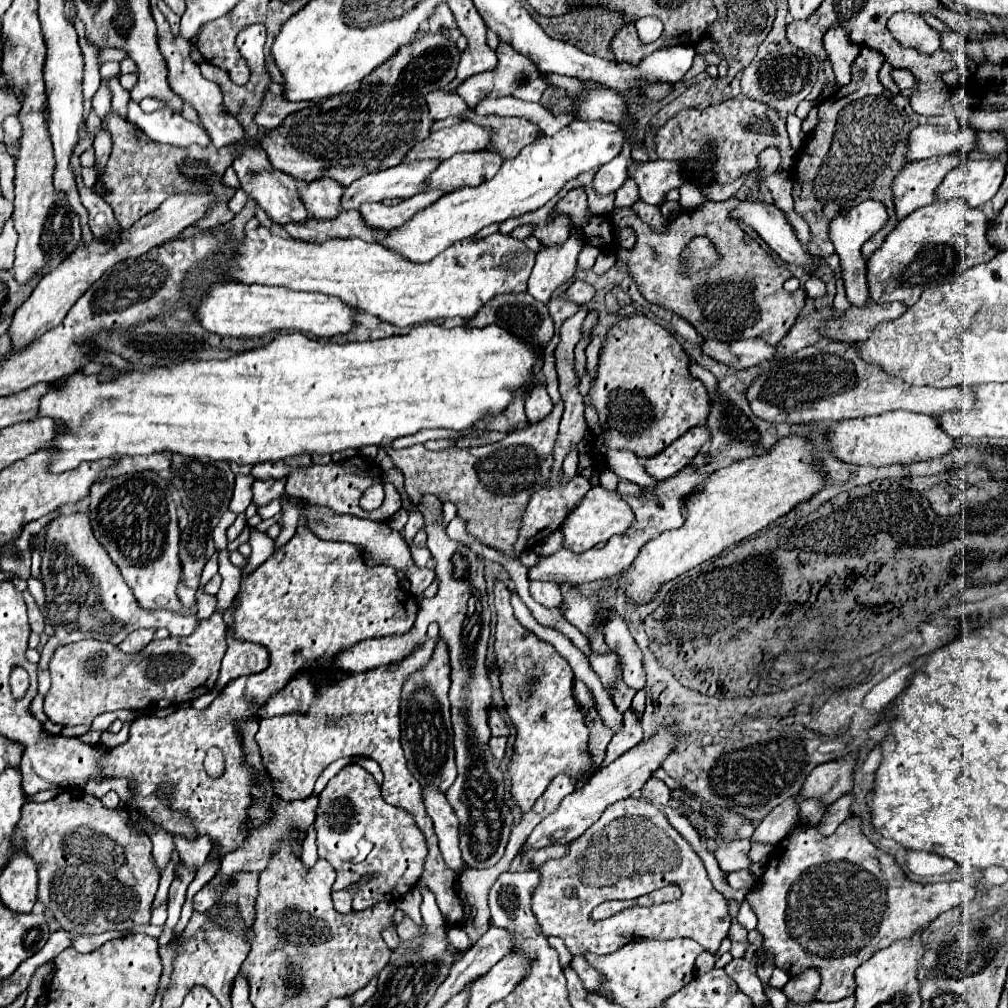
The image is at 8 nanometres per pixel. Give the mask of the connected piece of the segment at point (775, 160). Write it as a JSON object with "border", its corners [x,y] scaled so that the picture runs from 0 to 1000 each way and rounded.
{"border":[[[767,146],[765,148],[761,148],[761,150],[757,150],[757,154],[753,156],[753,160],[755,160],[755,174],[757,176],[753,176],[753,182],[761,176],[761,174],[765,174],[765,172],[769,172],[771,168],[773,168],[773,162],[775,162],[775,154],[773,154],[773,150],[769,150]]]}

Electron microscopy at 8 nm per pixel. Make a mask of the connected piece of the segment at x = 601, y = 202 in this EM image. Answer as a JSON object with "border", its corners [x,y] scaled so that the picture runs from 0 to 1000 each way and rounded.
{"border":[[[584,188],[582,191],[584,191],[584,207],[586,207],[586,209],[606,209],[606,207],[608,207],[610,191],[592,193],[588,188]]]}

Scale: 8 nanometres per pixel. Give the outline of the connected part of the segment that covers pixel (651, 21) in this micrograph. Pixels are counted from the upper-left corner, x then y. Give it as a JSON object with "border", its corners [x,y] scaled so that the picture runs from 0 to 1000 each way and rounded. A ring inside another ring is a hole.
{"border":[[[640,16],[630,22],[630,28],[637,43],[643,44],[652,40],[658,31],[658,24],[650,17]]]}

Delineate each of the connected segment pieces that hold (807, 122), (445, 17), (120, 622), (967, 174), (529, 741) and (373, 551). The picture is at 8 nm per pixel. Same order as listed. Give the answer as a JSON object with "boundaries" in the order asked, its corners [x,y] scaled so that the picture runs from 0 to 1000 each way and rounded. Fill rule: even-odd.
{"boundaries":[[[[809,102],[801,117],[796,120],[795,128],[799,133],[804,132],[812,123],[812,106],[813,102]]],[[[443,3],[432,7],[432,13],[426,17],[426,31],[447,31],[451,27],[451,19]]],[[[61,511],[45,525],[45,547],[43,547],[43,580],[47,590],[47,606],[49,616],[55,624],[55,630],[47,636],[41,648],[41,662],[49,660],[49,652],[57,640],[64,640],[70,636],[98,634],[118,640],[130,626],[148,622],[158,624],[164,622],[174,632],[186,632],[193,626],[197,614],[182,612],[168,606],[142,606],[136,602],[130,584],[118,570],[118,564],[108,555],[102,541],[92,533],[88,511]]],[[[989,158],[955,160],[943,168],[936,182],[928,188],[928,199],[936,201],[941,197],[955,197],[961,205],[975,205],[989,191],[997,176],[997,164]]],[[[491,578],[491,604],[493,604],[491,646],[493,646],[493,658],[497,662],[497,686],[503,695],[503,709],[507,711],[509,719],[515,725],[513,735],[511,735],[511,749],[505,759],[505,767],[509,773],[507,789],[511,797],[517,801],[517,805],[523,805],[523,801],[527,801],[527,797],[531,797],[531,793],[539,789],[539,785],[543,783],[543,777],[547,777],[547,773],[555,765],[564,765],[566,769],[574,769],[582,765],[582,761],[586,759],[586,751],[580,745],[584,725],[582,725],[578,707],[574,705],[574,701],[570,701],[570,695],[568,695],[570,672],[564,658],[551,646],[547,638],[541,638],[533,634],[525,624],[519,624],[519,620],[509,610],[509,602],[505,598],[505,586],[499,578]],[[527,674],[531,676],[531,682],[523,689],[523,678]]],[[[301,497],[301,507],[299,507],[299,513],[305,517],[305,523],[320,537],[344,537],[344,539],[352,539],[360,553],[362,553],[362,561],[388,561],[392,564],[398,564],[402,566],[402,572],[406,574],[408,578],[408,588],[420,588],[430,576],[432,576],[432,566],[430,564],[418,564],[412,561],[410,553],[408,553],[408,545],[406,541],[402,539],[400,531],[392,525],[388,525],[384,519],[372,519],[372,517],[366,517],[366,515],[356,515],[356,513],[350,513],[350,511],[334,511],[330,509],[328,505],[324,503],[318,503],[318,501],[309,501],[309,499],[303,499]]]]}

